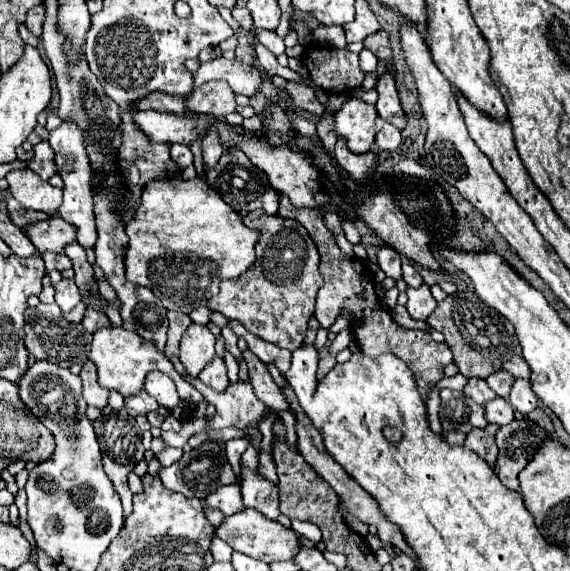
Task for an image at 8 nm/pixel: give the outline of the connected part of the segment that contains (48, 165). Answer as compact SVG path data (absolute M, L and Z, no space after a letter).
M43 140L43 142L39 142L33 150L35 150L35 156L33 156L33 160L27 162L27 166L29 166L35 174L39 174L43 180L49 180L51 176L55 176L55 174L57 174L55 152L53 152L53 148L49 146L49 142Z

